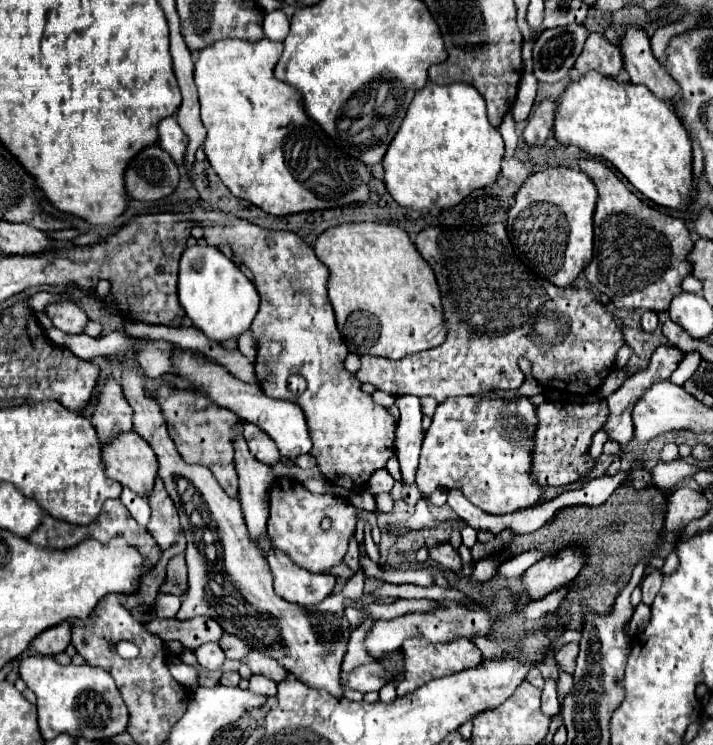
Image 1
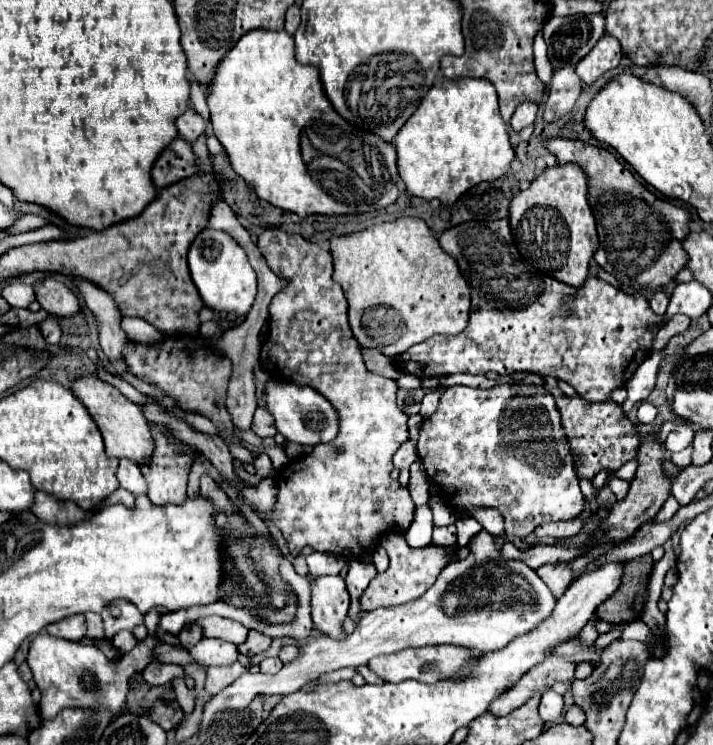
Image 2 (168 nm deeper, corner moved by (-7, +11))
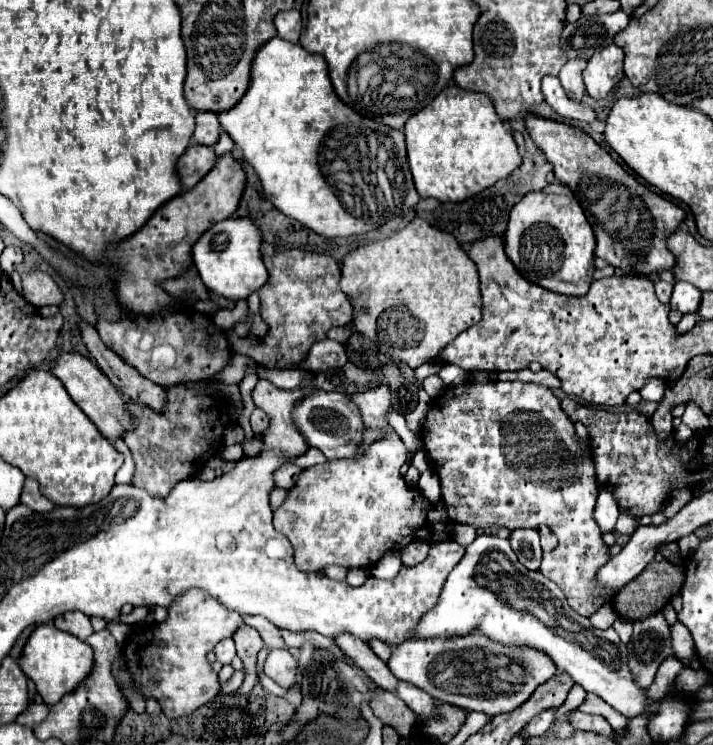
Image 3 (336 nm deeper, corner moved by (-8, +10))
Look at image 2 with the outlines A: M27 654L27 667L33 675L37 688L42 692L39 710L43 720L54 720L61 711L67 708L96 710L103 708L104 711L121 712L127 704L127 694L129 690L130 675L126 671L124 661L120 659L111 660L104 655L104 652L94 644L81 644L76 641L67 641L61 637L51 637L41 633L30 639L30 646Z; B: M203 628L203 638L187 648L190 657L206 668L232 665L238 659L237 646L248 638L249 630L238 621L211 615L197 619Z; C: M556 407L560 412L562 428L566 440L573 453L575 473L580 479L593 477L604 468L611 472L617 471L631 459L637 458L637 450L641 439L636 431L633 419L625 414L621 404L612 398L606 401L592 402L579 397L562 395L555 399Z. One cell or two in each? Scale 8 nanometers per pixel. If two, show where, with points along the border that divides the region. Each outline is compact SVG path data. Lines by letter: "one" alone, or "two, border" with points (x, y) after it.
A: one
B: two, border (203, 637), (218, 637), (228, 640), (236, 646)
C: one

